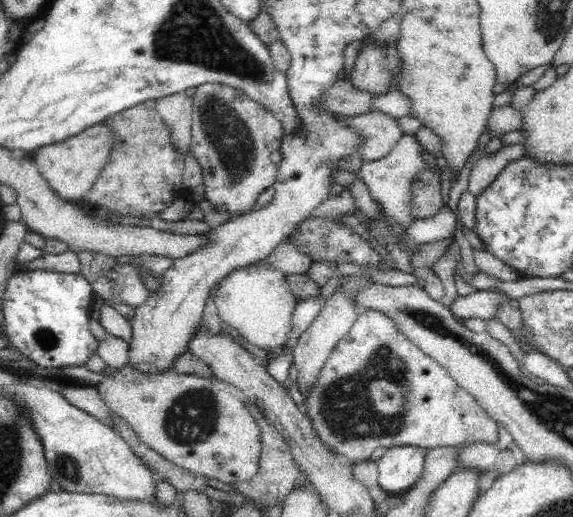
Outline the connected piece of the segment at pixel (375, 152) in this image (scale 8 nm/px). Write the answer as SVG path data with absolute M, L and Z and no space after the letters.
M381 111L366 112L354 117L339 117L362 138L358 157L365 162L385 157L405 134L400 130L396 119Z

